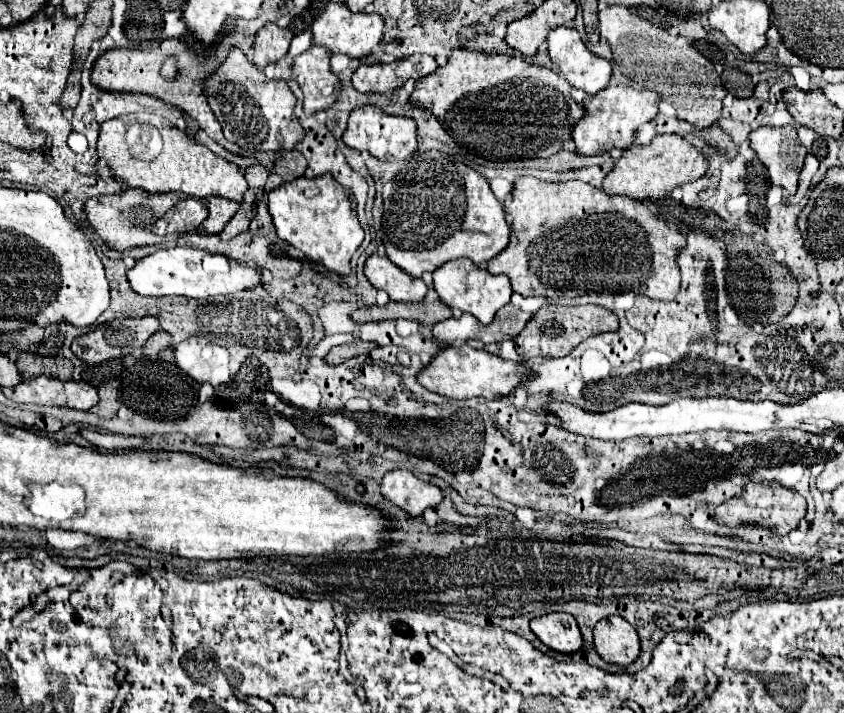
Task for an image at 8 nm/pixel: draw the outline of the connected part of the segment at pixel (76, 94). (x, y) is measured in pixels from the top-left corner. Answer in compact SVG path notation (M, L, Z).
M71 86L69 90L63 92L63 96L61 96L61 104L63 104L63 108L71 108L71 110L73 110L73 108L77 106L79 98L81 98L81 88L77 90L75 86Z

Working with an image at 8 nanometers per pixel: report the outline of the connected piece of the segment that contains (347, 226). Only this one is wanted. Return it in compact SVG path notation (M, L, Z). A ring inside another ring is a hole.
M331 174L315 178L303 176L273 188L269 192L269 212L281 240L299 248L307 258L323 264L331 272L341 276L351 272L351 256L361 246L365 232L359 224L351 190L339 186Z

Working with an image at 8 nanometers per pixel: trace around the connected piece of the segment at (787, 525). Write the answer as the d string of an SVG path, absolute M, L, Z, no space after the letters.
M749 482L743 492L743 496L737 496L732 501L727 501L715 509L715 520L719 523L736 526L738 523L753 523L762 525L785 536L791 528L798 526L801 518L805 516L807 502L799 492L781 486L779 482L763 484L763 482Z

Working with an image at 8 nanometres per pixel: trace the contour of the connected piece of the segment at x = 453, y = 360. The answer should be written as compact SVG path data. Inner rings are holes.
M463 344L461 348L449 346L439 350L439 354L417 374L417 382L429 392L457 400L477 398L477 396L483 396L485 400L501 400L523 380L525 378L519 372L519 362L501 360L489 352L475 350L467 344Z

